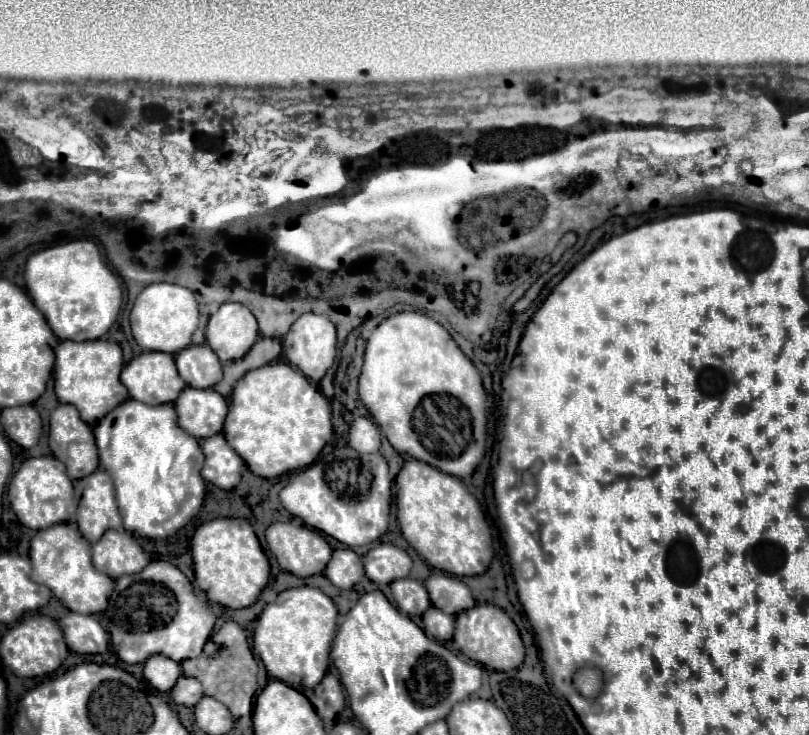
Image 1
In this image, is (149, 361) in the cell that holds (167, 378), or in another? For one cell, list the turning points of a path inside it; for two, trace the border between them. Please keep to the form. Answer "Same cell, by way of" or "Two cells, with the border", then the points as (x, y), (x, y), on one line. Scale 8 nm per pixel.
Same cell, by way of (165, 362)

